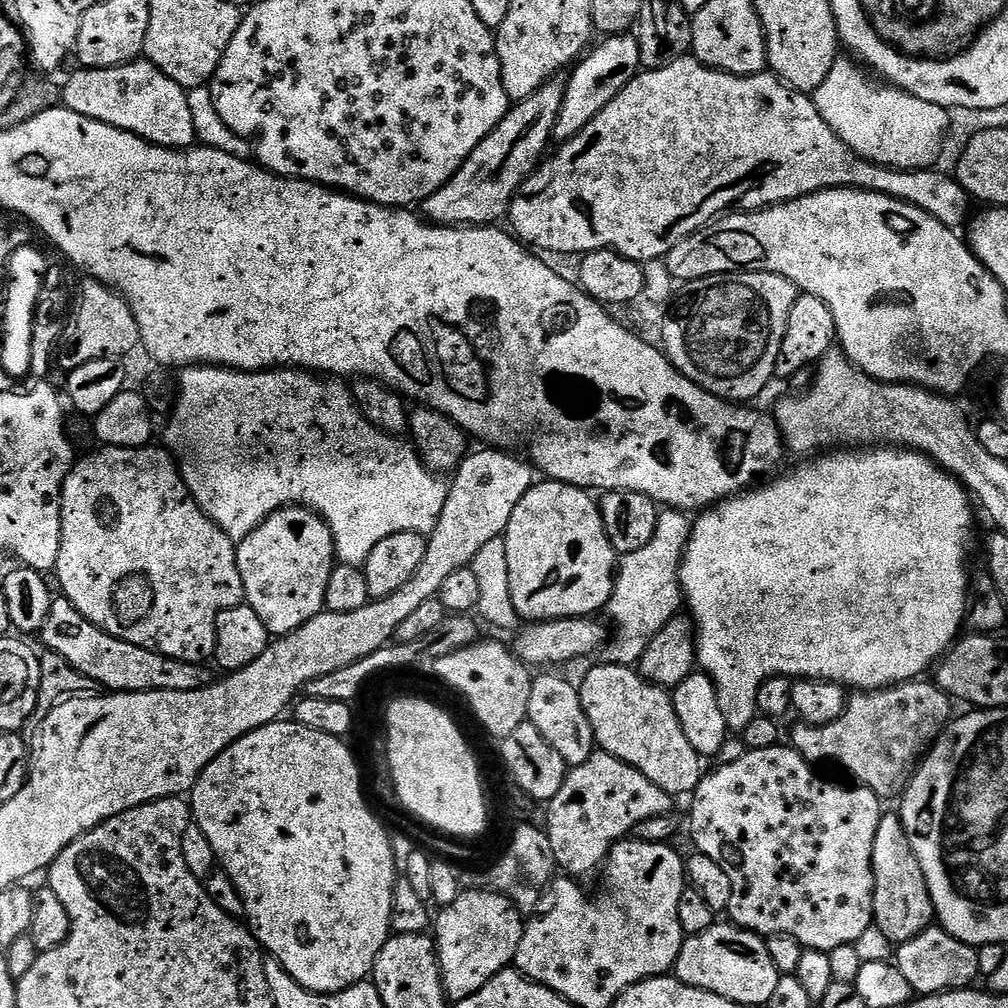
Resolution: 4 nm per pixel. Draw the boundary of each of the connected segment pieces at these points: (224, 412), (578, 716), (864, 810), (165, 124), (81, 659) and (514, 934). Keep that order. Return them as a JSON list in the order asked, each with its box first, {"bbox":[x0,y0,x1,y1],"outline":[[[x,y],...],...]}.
[{"bbox":[168,364,450,568],"outline":[[[202,364],[185,368],[178,376],[178,395],[170,413],[172,421],[168,424],[168,444],[178,467],[180,476],[186,482],[190,494],[198,502],[200,509],[213,520],[223,532],[239,542],[247,538],[261,522],[270,518],[280,508],[309,508],[316,512],[326,522],[330,534],[334,538],[336,560],[342,564],[349,564],[360,568],[370,558],[370,550],[382,542],[382,538],[390,538],[390,534],[413,532],[427,537],[434,530],[438,518],[442,514],[442,506],[446,506],[446,498],[450,487],[449,481],[443,475],[429,472],[425,464],[420,461],[420,455],[407,439],[392,436],[375,428],[370,421],[364,419],[356,398],[347,383],[336,378],[325,378],[320,374],[313,374],[307,370],[295,368],[269,368],[266,372],[238,372],[231,368],[221,368],[210,364]]]},{"bbox":[527,671,597,766],"outline":[[[555,671],[545,672],[548,672],[545,676],[537,675],[530,686],[527,723],[533,724],[538,734],[542,734],[542,738],[546,738],[546,742],[550,742],[550,746],[554,746],[558,754],[562,754],[565,765],[575,766],[586,762],[586,758],[592,756],[597,743],[590,718],[586,718],[586,710],[582,710],[580,689],[566,677],[555,676],[552,673]]]},{"bbox":[691,746,882,952],"outline":[[[777,746],[775,748],[767,748],[766,750],[754,750],[753,752],[745,751],[744,756],[740,756],[737,760],[732,760],[729,764],[724,764],[721,768],[716,768],[712,773],[705,775],[697,786],[696,791],[691,793],[692,800],[692,840],[695,851],[706,854],[706,858],[714,858],[714,862],[718,862],[718,866],[722,866],[722,870],[726,870],[726,875],[730,878],[730,904],[726,913],[727,919],[735,924],[738,928],[745,928],[747,932],[755,932],[757,936],[765,938],[770,936],[789,936],[797,941],[801,948],[814,952],[833,952],[838,946],[846,946],[847,944],[855,944],[858,938],[862,938],[862,934],[866,934],[868,928],[873,927],[872,919],[872,895],[874,894],[874,874],[872,873],[872,850],[874,848],[874,834],[878,830],[878,822],[882,815],[881,797],[876,796],[870,789],[863,786],[851,786],[852,788],[843,788],[840,784],[831,784],[828,780],[823,780],[818,773],[815,772],[813,765],[804,757],[798,755],[790,746]]]},{"bbox":[62,58,197,150],"outline":[[[137,58],[128,64],[109,68],[80,66],[77,69],[77,72],[62,84],[63,107],[74,110],[74,114],[82,114],[86,118],[94,118],[98,122],[106,122],[115,128],[133,132],[135,136],[140,136],[149,144],[159,144],[162,148],[187,150],[197,143],[194,118],[190,115],[190,102],[186,89],[178,86],[178,82],[166,78],[162,70],[158,70],[147,60]]]},{"bbox":[38,598,214,692],"outline":[[[63,598],[53,599],[50,614],[41,626],[38,639],[49,652],[60,654],[86,678],[90,678],[101,689],[113,692],[185,692],[206,688],[213,683],[214,676],[207,672],[204,664],[191,664],[175,660],[161,652],[151,652],[142,646],[120,640],[109,632],[91,624],[85,616]]]},{"bbox":[434,891,522,1002],"outline":[[[461,891],[454,902],[439,909],[440,917],[434,920],[436,959],[440,961],[445,997],[452,1002],[470,998],[490,978],[505,971],[515,961],[518,942],[522,942],[522,913],[501,892],[479,891]]]}]

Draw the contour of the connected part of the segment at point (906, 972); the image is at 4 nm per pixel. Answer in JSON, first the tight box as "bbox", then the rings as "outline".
{"bbox":[894,926,978,996],"outline":[[[939,926],[927,928],[922,934],[899,945],[894,952],[896,969],[920,996],[937,996],[939,992],[959,992],[973,987],[978,980],[978,951],[973,945],[954,938]]]}

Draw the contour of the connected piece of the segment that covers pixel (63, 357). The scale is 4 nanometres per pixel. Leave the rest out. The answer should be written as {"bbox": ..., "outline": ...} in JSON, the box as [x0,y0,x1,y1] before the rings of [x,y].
{"bbox":[54,278,140,372],"outline":[[[88,278],[80,288],[80,297],[74,300],[74,307],[67,313],[64,328],[57,340],[54,351],[54,364],[67,372],[78,370],[78,366],[86,366],[86,362],[98,362],[98,358],[120,360],[133,347],[140,343],[138,328],[134,322],[134,314],[123,296],[114,288],[99,284],[97,280]]]}

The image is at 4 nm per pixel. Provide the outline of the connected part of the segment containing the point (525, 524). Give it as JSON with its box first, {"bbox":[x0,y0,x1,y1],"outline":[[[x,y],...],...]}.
{"bbox":[502,479,618,621],"outline":[[[550,479],[533,484],[514,506],[502,538],[506,542],[506,566],[510,566],[510,598],[525,621],[592,616],[612,597],[618,553],[606,534],[600,505],[591,491]]]}

